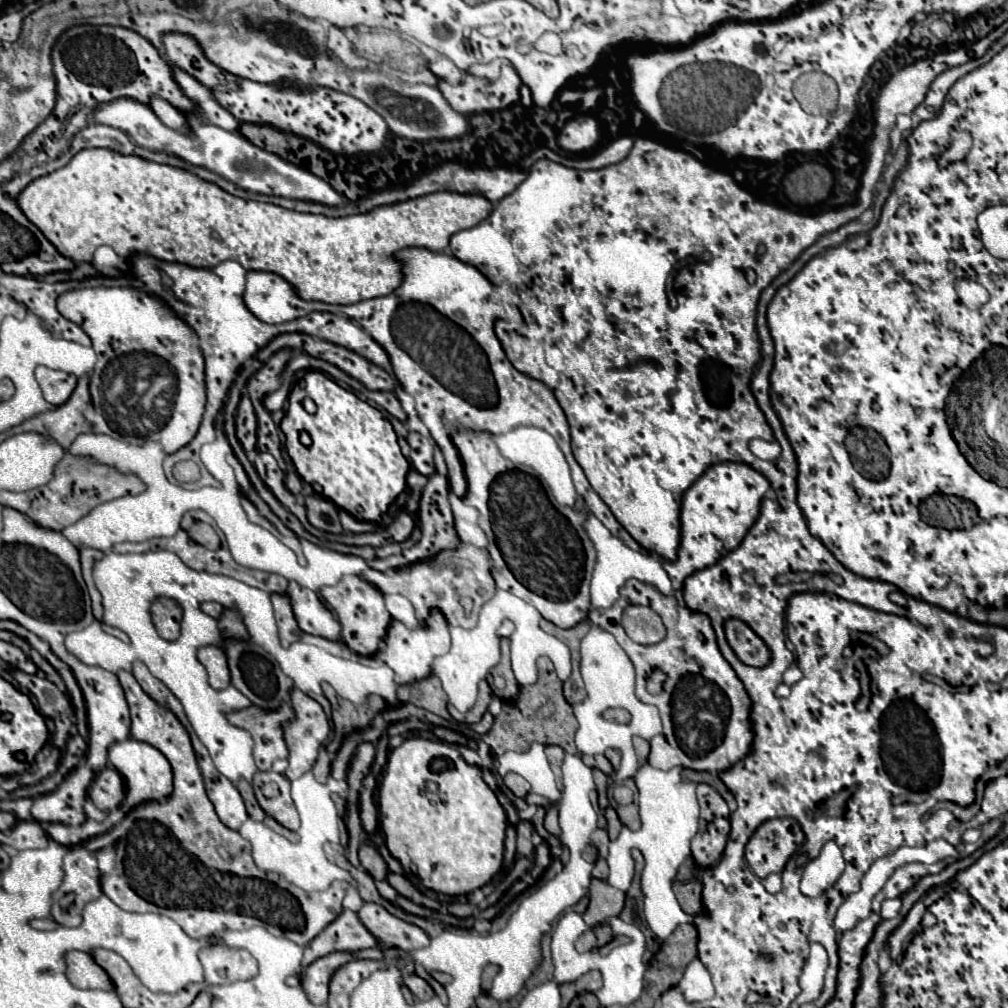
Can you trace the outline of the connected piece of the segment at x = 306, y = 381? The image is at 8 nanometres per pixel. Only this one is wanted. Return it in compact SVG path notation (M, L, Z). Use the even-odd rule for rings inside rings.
M307 372L291 390L285 416L281 420L281 430L285 434L285 446L287 454L293 460L299 476L309 484L319 484L323 490L321 494L335 502L339 508L349 512L353 518L359 518L363 522L379 522L381 516L387 512L387 508L395 502L395 498L405 490L405 478L409 472L409 462L401 454L401 448L397 444L397 436L393 432L393 426L389 420L371 404L357 398L353 392L341 388L331 378L323 376L321 372ZM311 398L317 404L315 414L307 414L303 408L303 400ZM307 430L313 444L307 448L299 442L299 432Z

